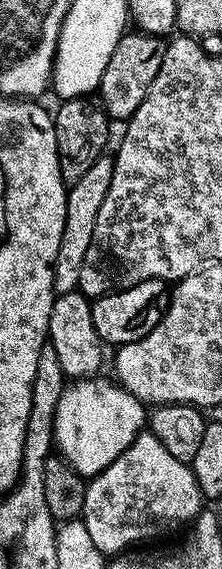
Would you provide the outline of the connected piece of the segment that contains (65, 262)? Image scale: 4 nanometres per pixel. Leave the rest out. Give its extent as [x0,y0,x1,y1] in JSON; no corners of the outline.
[53,156,113,294]

